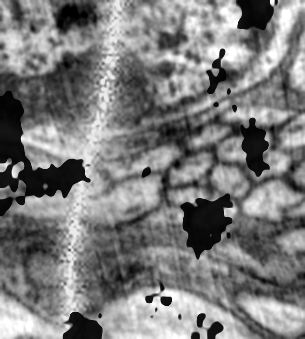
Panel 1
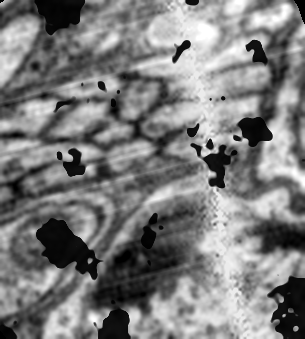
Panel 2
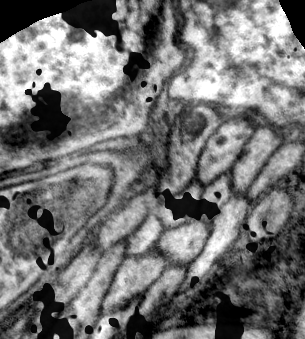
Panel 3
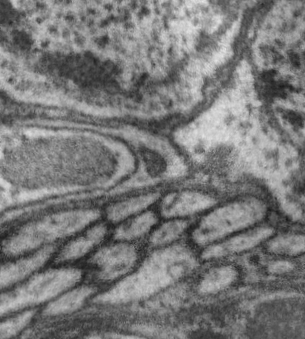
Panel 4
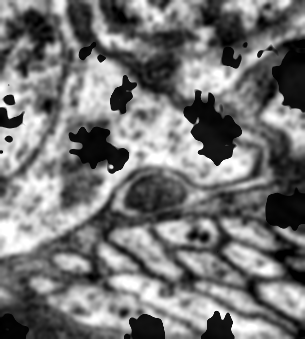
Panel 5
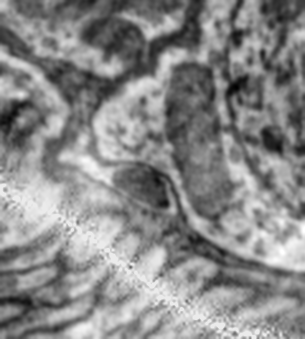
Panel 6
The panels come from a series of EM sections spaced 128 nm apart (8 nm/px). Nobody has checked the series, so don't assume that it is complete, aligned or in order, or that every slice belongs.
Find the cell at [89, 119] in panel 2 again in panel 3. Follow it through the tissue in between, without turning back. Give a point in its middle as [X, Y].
[135, 276]

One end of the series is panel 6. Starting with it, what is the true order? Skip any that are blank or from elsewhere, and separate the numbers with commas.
6, 5, 4, 3, 2, 1

